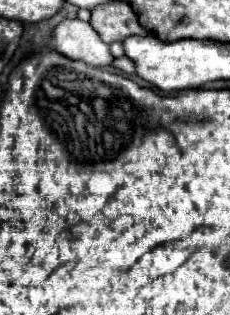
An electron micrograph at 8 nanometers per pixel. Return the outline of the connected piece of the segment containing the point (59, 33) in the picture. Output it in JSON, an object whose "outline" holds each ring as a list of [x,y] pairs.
{"outline":[[[64,20],[52,34],[54,46],[68,58],[84,60],[94,68],[106,68],[112,62],[108,46],[100,40],[98,32],[88,22]]]}

